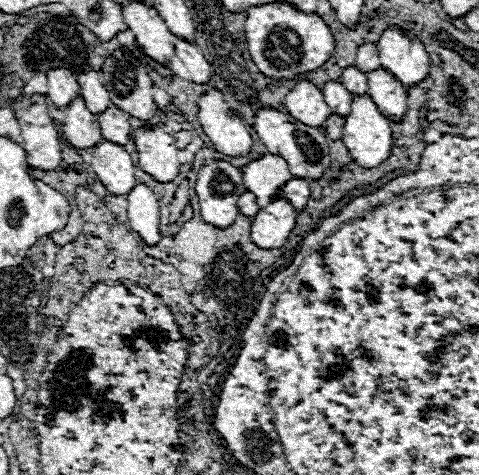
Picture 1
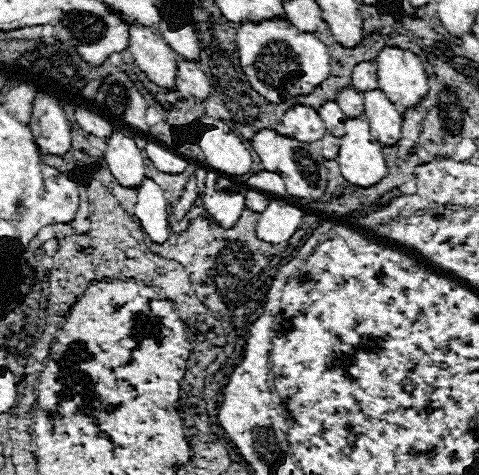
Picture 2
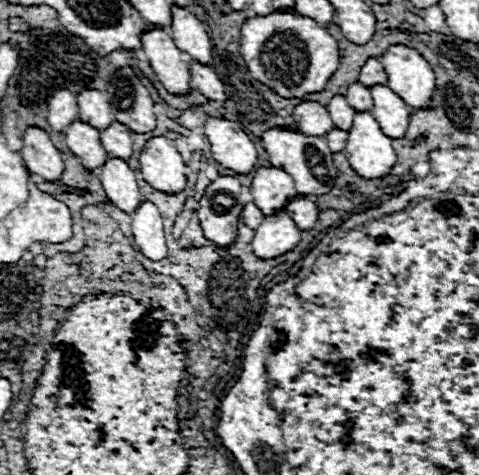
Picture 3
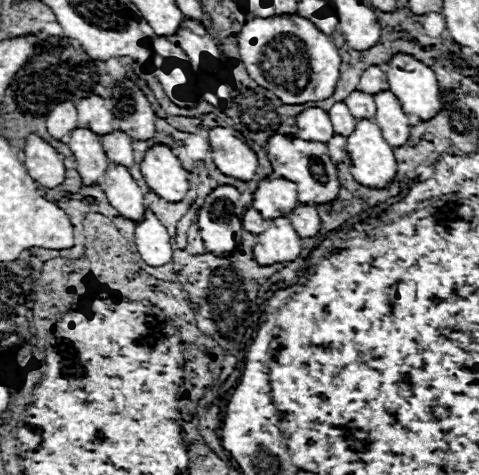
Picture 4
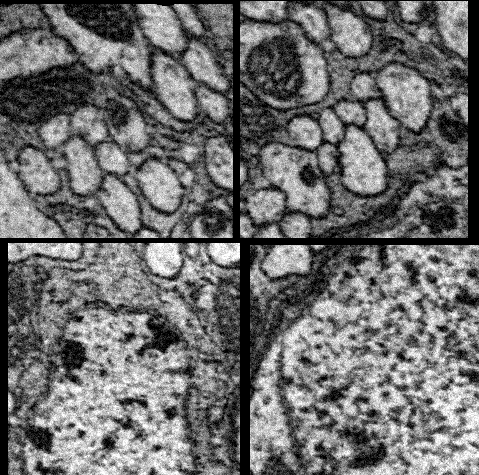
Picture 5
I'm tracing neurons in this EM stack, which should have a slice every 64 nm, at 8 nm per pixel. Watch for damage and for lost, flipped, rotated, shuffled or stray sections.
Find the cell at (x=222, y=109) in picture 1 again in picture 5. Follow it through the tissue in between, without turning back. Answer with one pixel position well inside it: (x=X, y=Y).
(x=223, y=162)

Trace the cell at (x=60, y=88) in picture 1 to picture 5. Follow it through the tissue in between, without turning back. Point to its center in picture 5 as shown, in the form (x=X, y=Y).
(x=54, y=132)

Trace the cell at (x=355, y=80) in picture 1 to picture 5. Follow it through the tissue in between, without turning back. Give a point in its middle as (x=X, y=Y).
(x=353, y=113)

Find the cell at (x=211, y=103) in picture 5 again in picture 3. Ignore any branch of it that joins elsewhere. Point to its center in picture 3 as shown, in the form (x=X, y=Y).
(x=203, y=78)

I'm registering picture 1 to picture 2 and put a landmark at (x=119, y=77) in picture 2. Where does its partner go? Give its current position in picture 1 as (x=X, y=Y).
(x=126, y=63)

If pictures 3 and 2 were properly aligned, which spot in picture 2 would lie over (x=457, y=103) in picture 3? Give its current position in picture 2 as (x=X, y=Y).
(x=451, y=115)

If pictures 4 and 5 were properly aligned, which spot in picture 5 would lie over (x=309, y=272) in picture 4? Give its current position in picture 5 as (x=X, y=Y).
(x=319, y=279)

